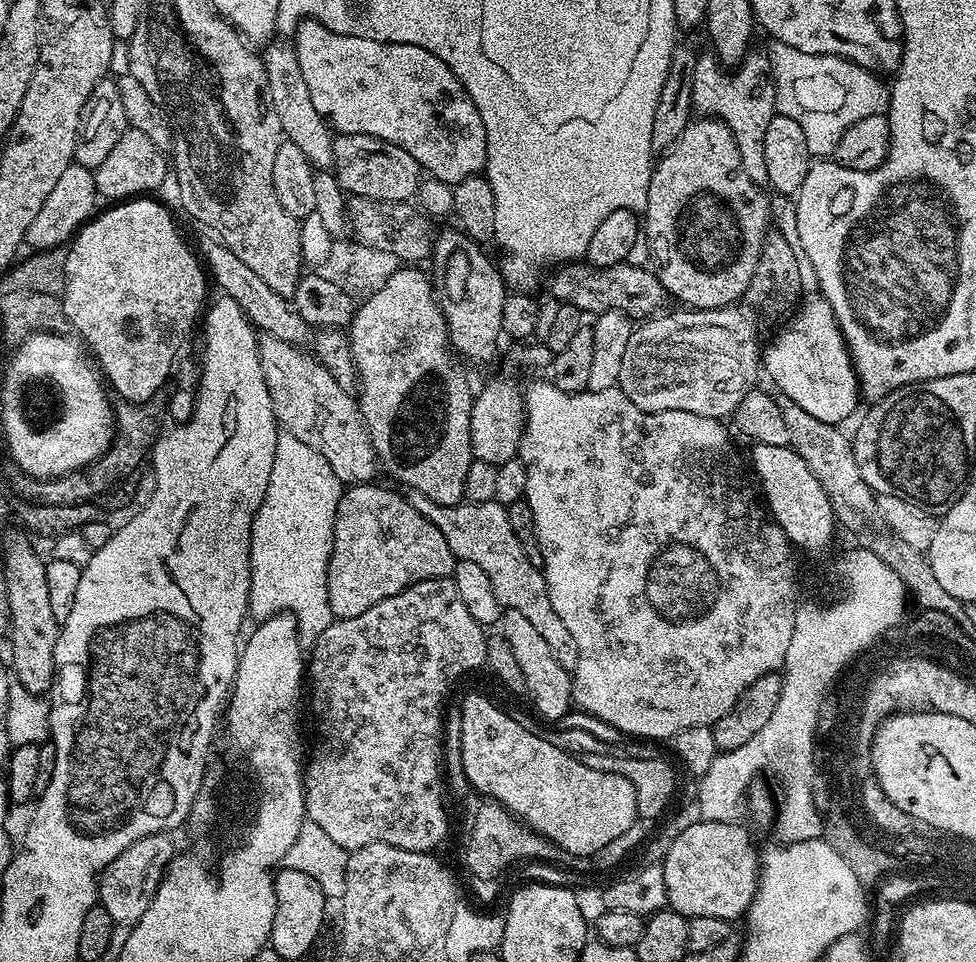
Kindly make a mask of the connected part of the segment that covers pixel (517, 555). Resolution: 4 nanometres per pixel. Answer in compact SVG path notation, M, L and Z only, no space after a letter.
M415 491L411 493L410 499L414 510L418 510L434 526L438 526L438 530L442 530L442 538L446 538L457 560L475 562L490 577L490 586L494 586L494 594L501 609L518 610L518 614L523 614L533 624L534 630L542 634L546 646L554 650L554 658L560 665L568 672L575 672L578 666L578 646L574 646L574 637L570 635L570 630L566 630L562 618L554 614L543 571L536 568L530 558L526 558L522 542L518 542L510 526L507 507L497 504L495 500L485 504L461 502L454 506L442 506Z

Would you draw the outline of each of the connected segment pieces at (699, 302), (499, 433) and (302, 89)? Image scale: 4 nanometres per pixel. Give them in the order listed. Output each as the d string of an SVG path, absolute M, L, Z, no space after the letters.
M696 118L682 130L672 147L655 161L648 201L642 213L642 232L648 236L651 267L662 282L665 293L692 310L726 308L735 305L750 286L760 265L764 239L772 220L772 208L764 197L765 189L750 182L750 174L742 166L738 146L730 130L721 120Z
M496 376L489 388L475 393L470 410L470 446L472 459L501 464L517 459L524 433L526 409L524 394L512 376Z
M268 42L263 45L262 59L270 102L274 106L274 114L278 114L278 126L283 139L294 142L294 146L298 146L298 150L306 154L308 163L313 169L331 169L334 162L332 149L334 133L322 118L322 114L318 114L317 108L314 107L314 101L310 98L310 86L306 78L302 78L302 70L298 66L295 47L288 42L276 43Z

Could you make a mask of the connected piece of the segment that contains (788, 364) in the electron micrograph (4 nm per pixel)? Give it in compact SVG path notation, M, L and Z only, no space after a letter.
M819 294L805 295L786 323L788 325L763 353L763 371L768 371L769 378L776 383L777 393L802 406L806 414L814 414L818 422L843 425L843 420L855 410L856 403L861 403L862 393L848 343L840 333L830 302Z

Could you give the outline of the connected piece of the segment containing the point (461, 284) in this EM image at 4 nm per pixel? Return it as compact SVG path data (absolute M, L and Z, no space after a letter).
M459 227L444 228L435 233L432 242L431 279L434 281L434 291L440 306L440 313L444 315L444 321L448 327L449 345L461 357L468 358L467 363L488 364L496 356L496 343L502 340L502 302L510 295L509 289L504 283L504 273L490 257L484 253L485 249L472 240Z

